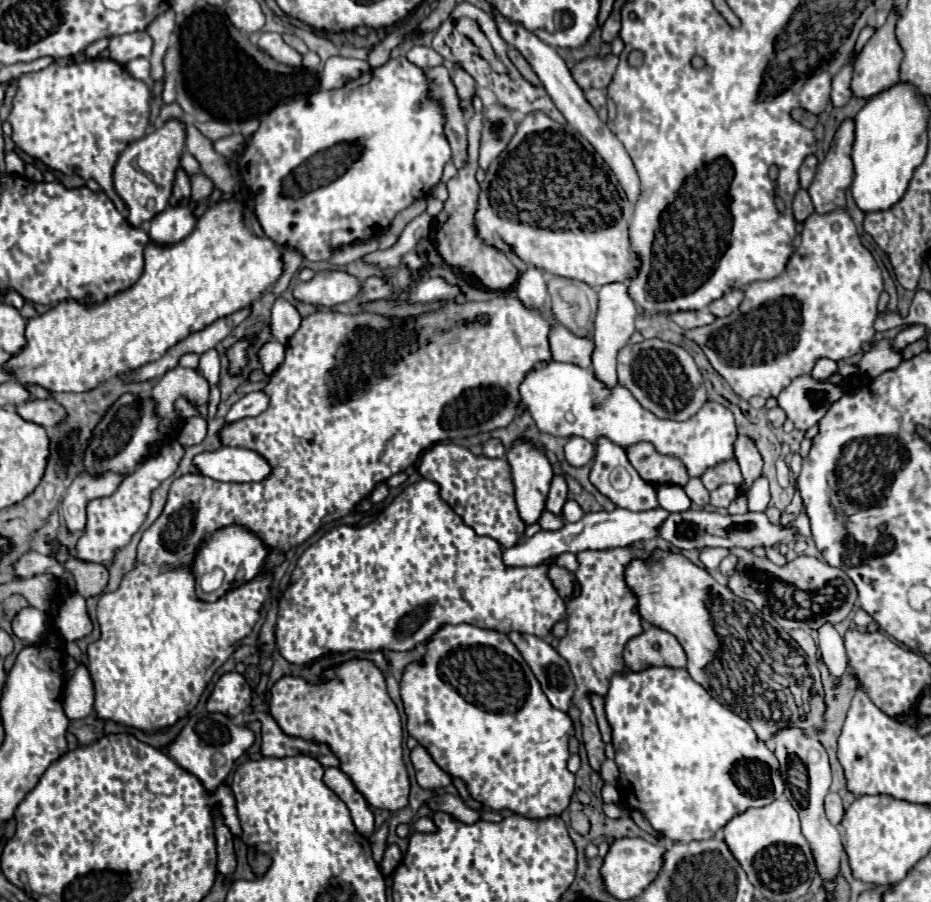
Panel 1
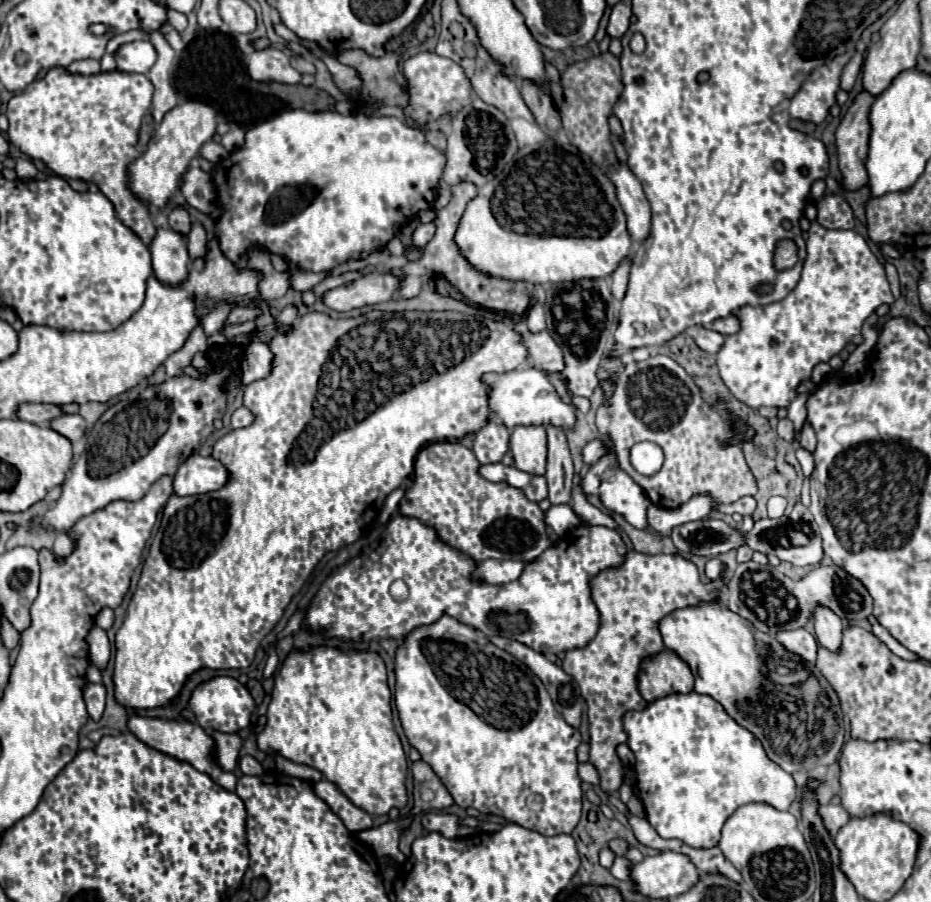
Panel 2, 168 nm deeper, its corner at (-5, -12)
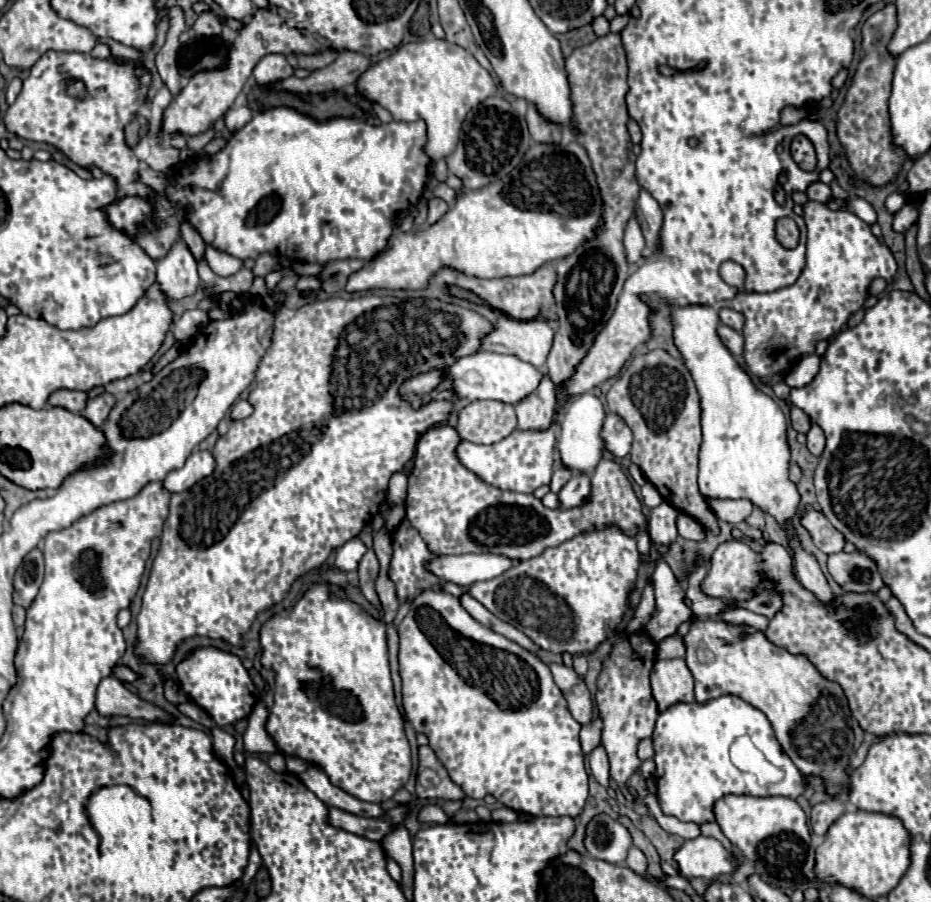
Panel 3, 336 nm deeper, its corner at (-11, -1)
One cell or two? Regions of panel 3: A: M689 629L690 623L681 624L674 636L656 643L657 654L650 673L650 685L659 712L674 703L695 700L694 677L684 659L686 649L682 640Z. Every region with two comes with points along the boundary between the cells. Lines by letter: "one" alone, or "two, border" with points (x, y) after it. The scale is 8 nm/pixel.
A: two, border (683, 658), (659, 658), (656, 660)

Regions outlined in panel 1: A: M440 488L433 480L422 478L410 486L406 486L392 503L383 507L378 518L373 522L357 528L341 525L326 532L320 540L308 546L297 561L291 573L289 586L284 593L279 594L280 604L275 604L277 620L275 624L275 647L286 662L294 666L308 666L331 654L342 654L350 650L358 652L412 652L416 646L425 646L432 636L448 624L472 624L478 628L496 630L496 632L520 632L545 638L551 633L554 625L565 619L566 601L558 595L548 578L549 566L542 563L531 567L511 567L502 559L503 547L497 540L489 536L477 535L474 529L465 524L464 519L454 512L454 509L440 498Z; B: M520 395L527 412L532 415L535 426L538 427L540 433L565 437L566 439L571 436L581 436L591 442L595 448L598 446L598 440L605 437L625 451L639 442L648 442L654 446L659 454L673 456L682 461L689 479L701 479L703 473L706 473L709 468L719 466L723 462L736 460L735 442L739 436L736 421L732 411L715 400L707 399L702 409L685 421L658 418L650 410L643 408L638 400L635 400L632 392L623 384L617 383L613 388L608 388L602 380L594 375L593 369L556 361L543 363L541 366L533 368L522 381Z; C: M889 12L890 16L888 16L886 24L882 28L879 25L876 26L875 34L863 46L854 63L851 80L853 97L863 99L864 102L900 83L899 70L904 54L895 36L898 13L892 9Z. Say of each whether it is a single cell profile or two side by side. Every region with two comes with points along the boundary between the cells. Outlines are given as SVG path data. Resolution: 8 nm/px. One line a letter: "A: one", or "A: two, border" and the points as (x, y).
A: one
B: one
C: one

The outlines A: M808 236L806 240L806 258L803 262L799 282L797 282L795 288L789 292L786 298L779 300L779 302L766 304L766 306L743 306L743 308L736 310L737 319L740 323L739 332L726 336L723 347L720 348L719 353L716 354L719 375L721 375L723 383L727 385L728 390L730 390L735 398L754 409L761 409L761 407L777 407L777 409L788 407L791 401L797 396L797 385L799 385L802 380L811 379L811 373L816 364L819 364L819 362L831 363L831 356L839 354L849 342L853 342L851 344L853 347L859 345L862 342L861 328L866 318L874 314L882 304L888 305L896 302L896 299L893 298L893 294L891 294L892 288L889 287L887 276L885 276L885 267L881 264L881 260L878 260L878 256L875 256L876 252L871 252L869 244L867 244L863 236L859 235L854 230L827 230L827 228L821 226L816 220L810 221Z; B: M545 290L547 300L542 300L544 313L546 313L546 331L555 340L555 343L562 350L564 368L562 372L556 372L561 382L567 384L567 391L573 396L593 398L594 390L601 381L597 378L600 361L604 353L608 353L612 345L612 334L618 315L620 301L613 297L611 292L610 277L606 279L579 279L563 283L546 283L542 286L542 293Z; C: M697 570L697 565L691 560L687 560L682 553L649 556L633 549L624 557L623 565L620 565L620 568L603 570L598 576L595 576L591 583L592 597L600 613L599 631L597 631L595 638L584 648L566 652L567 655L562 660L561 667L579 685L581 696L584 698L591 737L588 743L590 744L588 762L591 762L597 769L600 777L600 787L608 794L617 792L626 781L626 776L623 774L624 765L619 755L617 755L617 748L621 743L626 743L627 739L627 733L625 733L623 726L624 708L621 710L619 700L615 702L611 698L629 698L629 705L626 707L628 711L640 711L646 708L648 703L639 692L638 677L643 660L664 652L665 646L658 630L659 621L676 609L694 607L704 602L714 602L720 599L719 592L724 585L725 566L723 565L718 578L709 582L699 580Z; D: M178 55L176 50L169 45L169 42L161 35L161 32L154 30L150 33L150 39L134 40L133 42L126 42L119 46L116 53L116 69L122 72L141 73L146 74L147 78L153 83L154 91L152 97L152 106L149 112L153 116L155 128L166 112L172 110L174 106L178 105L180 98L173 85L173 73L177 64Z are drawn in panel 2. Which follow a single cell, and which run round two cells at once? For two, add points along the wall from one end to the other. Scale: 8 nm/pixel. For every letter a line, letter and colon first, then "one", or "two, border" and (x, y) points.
A: one
B: one
C: one
D: two, border (150, 39), (149, 41), (156, 52), (156, 59), (146, 74)

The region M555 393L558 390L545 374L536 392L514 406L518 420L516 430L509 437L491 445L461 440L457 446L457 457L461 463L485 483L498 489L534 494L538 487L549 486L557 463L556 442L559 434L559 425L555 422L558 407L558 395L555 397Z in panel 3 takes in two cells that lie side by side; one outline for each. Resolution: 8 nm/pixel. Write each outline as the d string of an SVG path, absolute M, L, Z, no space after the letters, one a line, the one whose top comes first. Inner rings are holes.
M545 374L536 392L514 406L518 420L516 429L533 430L533 432L544 432L550 429L551 424L555 422L558 407L558 395L555 397L555 393L558 393L558 390L554 388L554 383L551 382L548 374Z
M557 422L544 432L520 431L516 429L497 443L481 445L461 440L457 446L457 457L467 469L479 475L485 483L498 489L534 494L538 487L551 482L554 466L557 463L556 442L559 434Z

